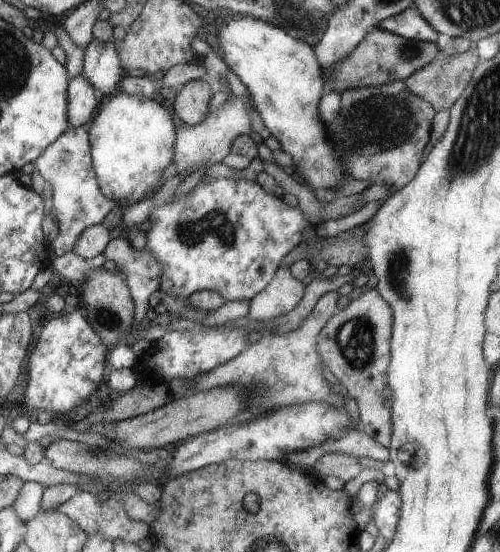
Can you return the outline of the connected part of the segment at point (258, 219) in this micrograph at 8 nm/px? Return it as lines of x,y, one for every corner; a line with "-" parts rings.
219,178
204,183
200,181
192,191
176,201
173,201
173,196
174,194
167,205
156,209
146,219
146,221
150,219
152,227
145,233
147,239
145,248
163,267
160,291
188,298
197,291
209,289
225,296
227,301
250,301
260,294
273,281
282,259
290,250
300,245
308,226
315,229
318,237
322,239
334,238
362,226
383,204
379,200
366,202
353,214
337,220
326,219
322,223
312,225
300,207
288,207
284,203
284,198
276,197
254,180

